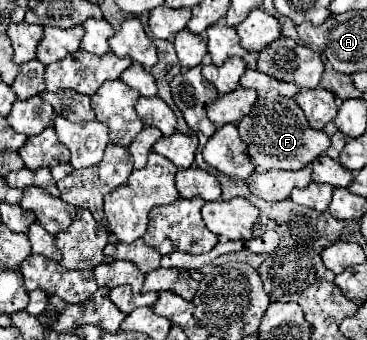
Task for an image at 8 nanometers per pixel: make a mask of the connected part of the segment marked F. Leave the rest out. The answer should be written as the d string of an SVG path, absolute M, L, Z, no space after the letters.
M274 90L258 96L252 112L244 116L238 124L238 130L242 142L248 146L248 156L252 158L258 172L270 168L300 170L312 164L312 160L322 156L330 146L330 138L326 136L326 132L310 128L304 112L294 102L294 98L284 98Z

